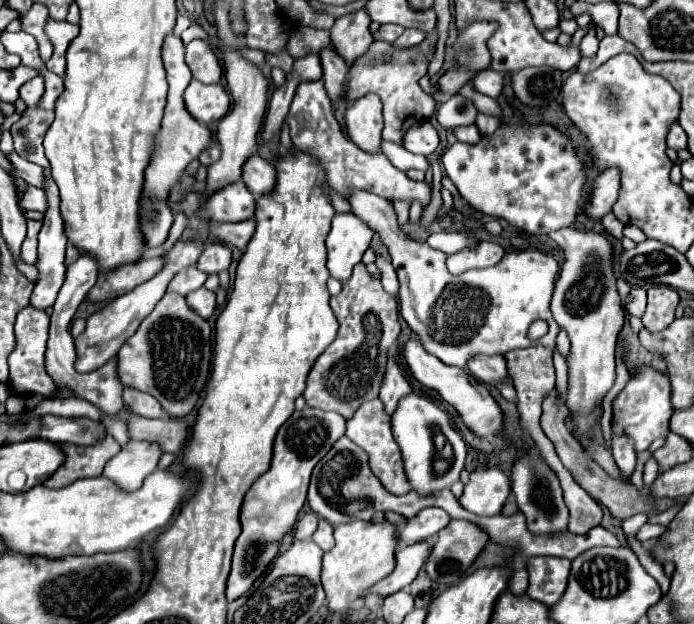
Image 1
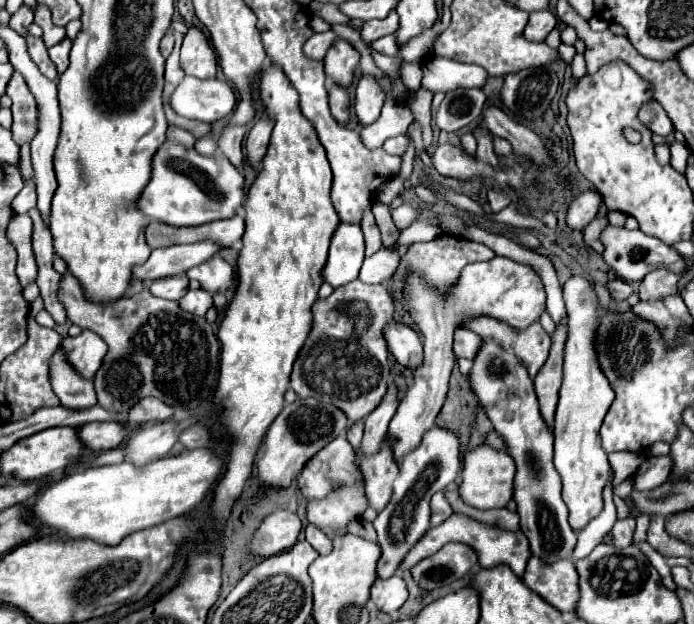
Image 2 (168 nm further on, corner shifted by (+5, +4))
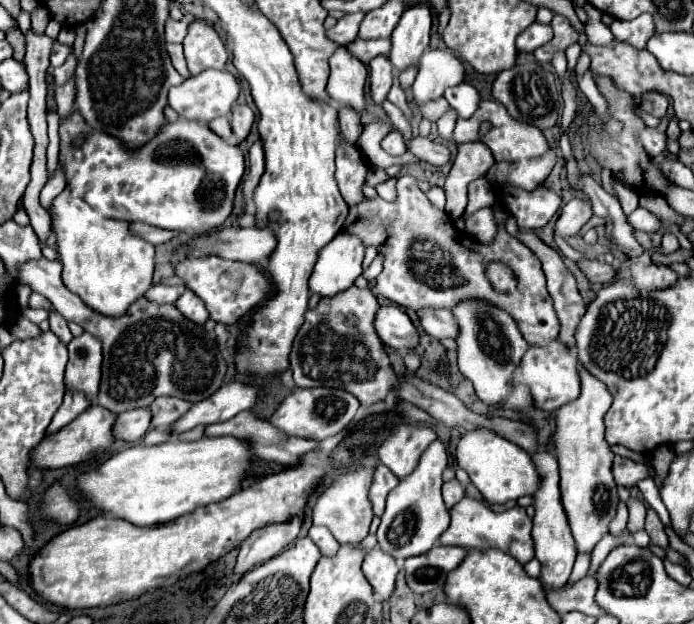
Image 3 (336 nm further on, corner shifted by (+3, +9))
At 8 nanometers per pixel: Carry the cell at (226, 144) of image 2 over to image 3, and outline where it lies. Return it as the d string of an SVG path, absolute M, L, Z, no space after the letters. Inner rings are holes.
M234 105L232 107L232 117L230 117L230 127L234 133L234 139L240 143L248 137L250 127L254 123L254 113L248 105Z

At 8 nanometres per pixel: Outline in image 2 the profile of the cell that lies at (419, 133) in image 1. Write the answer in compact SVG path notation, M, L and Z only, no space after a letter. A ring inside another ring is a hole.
M400 134L400 136L394 136L394 138L388 138L382 148L384 148L388 154L402 156L402 154L406 152L406 148L408 148L408 138L402 136L402 134Z

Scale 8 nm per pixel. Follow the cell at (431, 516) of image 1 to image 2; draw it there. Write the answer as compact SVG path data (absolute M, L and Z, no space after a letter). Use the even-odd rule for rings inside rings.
M436 492L432 496L432 526L442 524L452 514L452 506L448 504L444 492Z

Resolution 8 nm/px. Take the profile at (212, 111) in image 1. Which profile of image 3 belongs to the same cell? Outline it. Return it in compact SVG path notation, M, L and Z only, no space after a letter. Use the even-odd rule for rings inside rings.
M206 69L206 71L198 73L198 75L188 77L182 85L172 87L170 93L168 93L168 105L184 119L208 123L208 121L212 121L216 117L228 115L232 111L236 99L238 99L238 93L240 93L240 87L238 87L238 81L236 81L236 77L232 73Z

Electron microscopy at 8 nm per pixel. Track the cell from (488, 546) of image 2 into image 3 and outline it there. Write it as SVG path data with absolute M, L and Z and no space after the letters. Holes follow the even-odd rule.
M464 497L460 503L456 503L450 509L450 515L452 515L450 527L440 535L438 543L460 545L464 549L478 549L478 551L498 547L504 553L510 553L520 565L524 565L526 561L530 561L534 557L534 541L532 541L532 535L530 535L532 519L526 515L526 511L522 507L516 505L512 509L496 513L486 503Z

